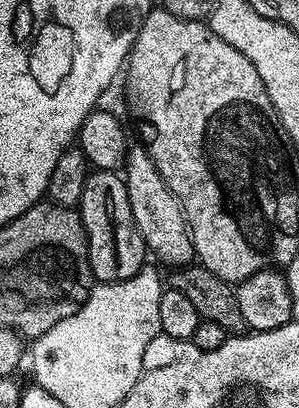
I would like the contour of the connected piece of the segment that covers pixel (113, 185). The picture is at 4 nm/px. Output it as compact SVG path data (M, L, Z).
M111 169L90 172L83 187L79 212L89 240L89 266L94 278L98 282L104 283L106 281L126 281L134 277L146 264L147 250L143 235L139 235L139 227L135 227L135 215L131 215L131 199L127 199L124 176Z

